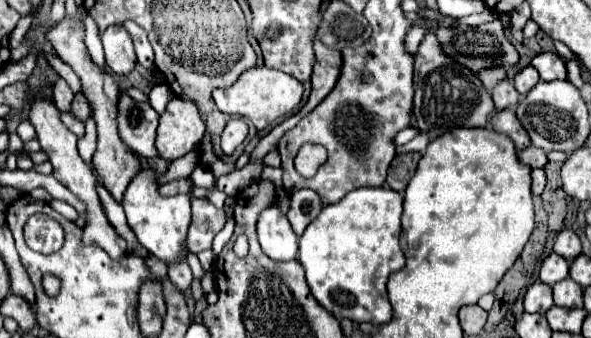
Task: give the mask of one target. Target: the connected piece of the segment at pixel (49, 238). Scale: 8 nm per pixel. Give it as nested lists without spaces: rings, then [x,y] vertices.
[[[32,215],[24,226],[25,242],[30,249],[43,254],[51,254],[64,243],[64,229],[58,221],[48,215]]]

